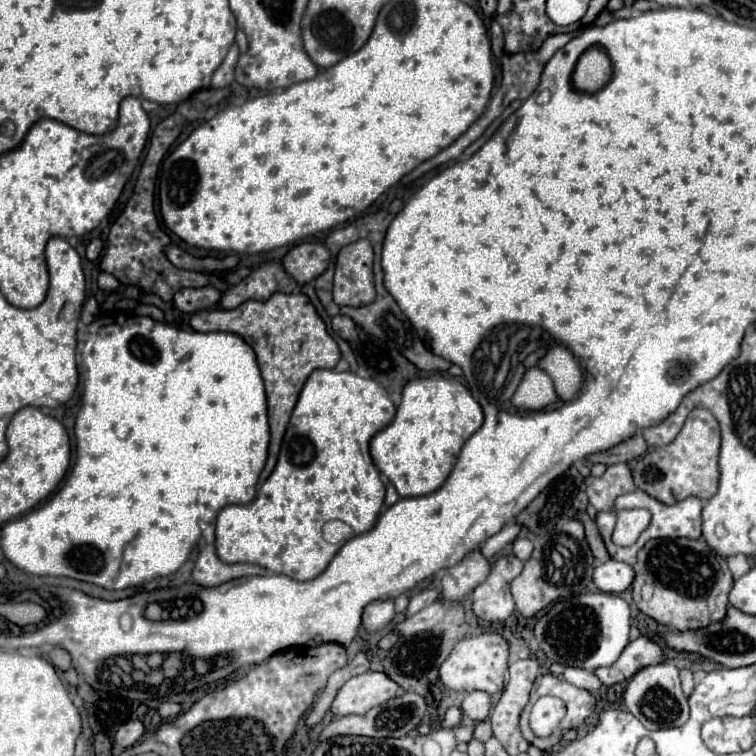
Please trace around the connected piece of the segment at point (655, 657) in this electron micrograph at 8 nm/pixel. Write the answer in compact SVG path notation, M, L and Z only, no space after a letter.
M638 637L622 651L622 655L616 659L614 665L596 669L596 677L600 679L602 685L612 687L628 681L628 677L632 677L636 669L642 669L644 665L656 665L660 661L662 661L662 647L652 639Z

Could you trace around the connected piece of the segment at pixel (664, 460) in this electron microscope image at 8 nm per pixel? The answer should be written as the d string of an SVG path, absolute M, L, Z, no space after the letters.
M694 409L678 437L658 449L652 449L644 457L638 459L632 475L636 487L646 491L648 495L672 505L674 501L682 501L686 497L710 499L718 489L718 451L720 451L720 427L714 415L708 409Z

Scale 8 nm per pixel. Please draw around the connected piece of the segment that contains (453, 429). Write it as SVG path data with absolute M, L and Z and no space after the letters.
M433 373L408 381L394 421L370 441L370 455L396 487L400 497L418 497L436 491L450 475L466 439L480 429L482 407L454 377Z

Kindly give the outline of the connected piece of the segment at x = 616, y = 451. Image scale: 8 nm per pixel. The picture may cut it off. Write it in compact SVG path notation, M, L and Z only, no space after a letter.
M638 431L638 433L634 433L630 439L618 443L616 447L606 449L606 451L602 451L602 453L590 455L588 461L592 461L592 463L604 463L604 465L614 465L616 461L628 463L628 461L640 457L644 451L646 451L646 441L644 441L642 433Z

